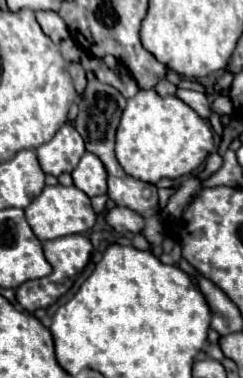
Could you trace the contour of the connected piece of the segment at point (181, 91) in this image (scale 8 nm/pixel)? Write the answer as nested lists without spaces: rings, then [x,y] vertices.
[[[177,88],[175,94],[179,100],[183,100],[185,104],[189,104],[201,118],[209,118],[209,98],[201,92],[193,92],[193,90],[185,90],[185,88]]]

